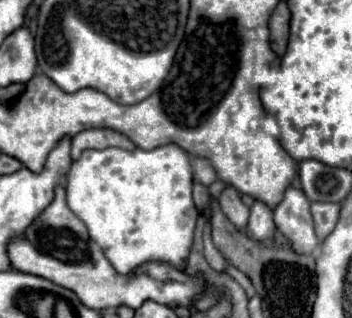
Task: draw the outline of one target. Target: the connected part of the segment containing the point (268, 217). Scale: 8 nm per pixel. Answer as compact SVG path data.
M256 201L250 209L248 235L256 241L274 241L274 233L276 233L276 227L272 221L272 209Z

